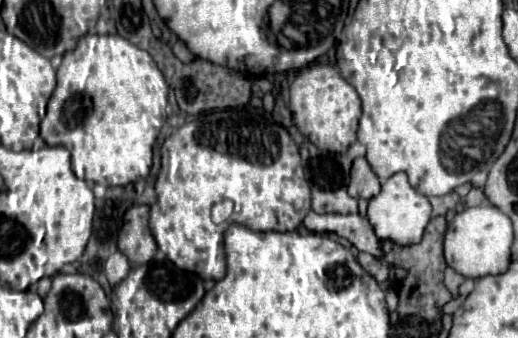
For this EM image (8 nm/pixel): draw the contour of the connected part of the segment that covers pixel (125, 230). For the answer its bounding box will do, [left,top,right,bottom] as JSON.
[118,206,156,266]

